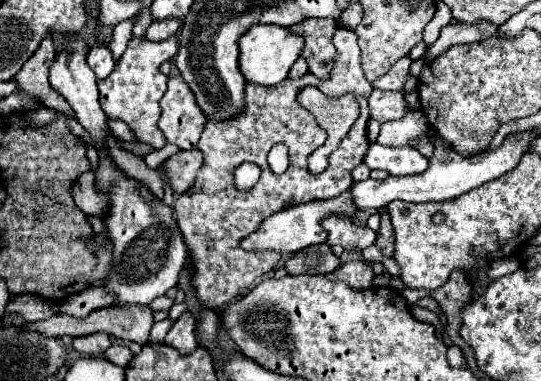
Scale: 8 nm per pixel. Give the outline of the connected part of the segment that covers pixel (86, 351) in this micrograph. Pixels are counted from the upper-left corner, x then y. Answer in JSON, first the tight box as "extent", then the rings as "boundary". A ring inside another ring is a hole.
{"extent":[73,333,111,357],"boundary":[[[95,333],[89,337],[79,337],[73,341],[73,347],[77,353],[81,355],[93,355],[93,357],[101,357],[105,353],[105,349],[111,347],[111,339],[107,333]]]}

